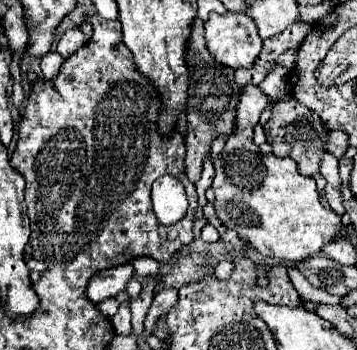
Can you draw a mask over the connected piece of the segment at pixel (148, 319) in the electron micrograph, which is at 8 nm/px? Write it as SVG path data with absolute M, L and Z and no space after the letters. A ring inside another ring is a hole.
M169 288L169 290L161 290L159 294L155 294L153 304L151 304L151 308L145 316L145 334L153 334L153 330L157 326L157 320L161 316L165 316L175 304L177 304L177 290Z

